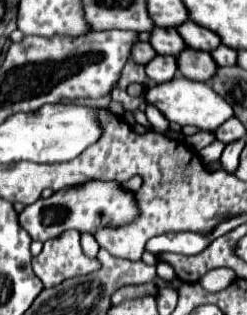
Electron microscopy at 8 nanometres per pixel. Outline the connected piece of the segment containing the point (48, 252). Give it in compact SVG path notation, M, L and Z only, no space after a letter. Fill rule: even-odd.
M65 231L61 237L47 241L43 245L43 251L33 257L31 263L44 288L51 288L66 279L101 269L97 259L91 259L81 251L79 231Z

